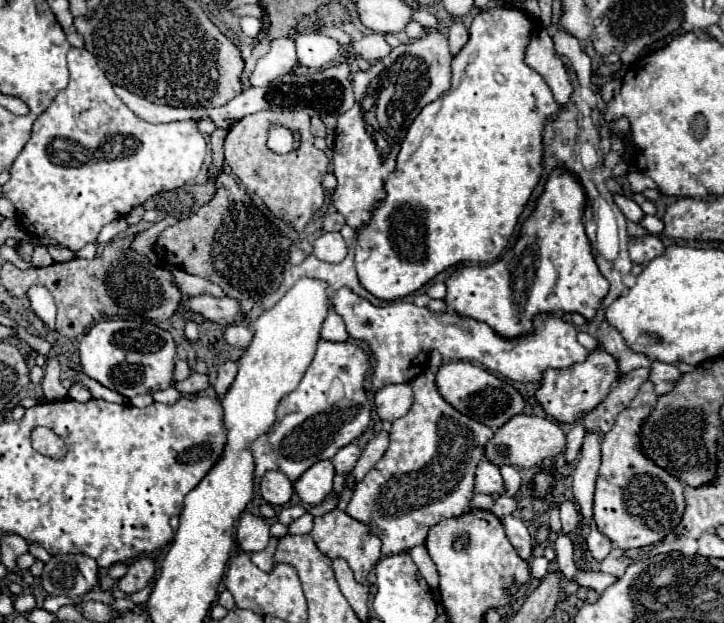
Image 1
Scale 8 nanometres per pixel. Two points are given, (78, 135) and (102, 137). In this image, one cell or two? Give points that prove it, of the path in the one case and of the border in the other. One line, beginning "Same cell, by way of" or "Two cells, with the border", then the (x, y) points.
Same cell, by way of (90, 138)

